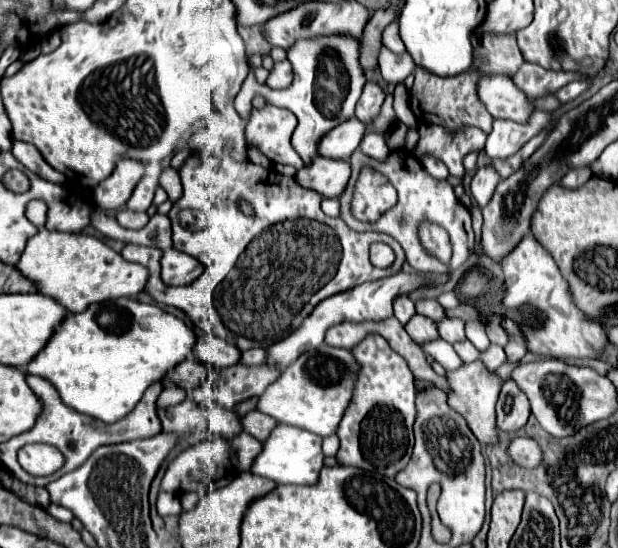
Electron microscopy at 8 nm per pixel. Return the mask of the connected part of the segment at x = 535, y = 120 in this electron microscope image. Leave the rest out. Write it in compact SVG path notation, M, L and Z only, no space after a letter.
M546 111L532 113L526 123L494 119L492 133L488 135L484 151L490 159L512 155L514 151L518 151L518 147L522 147L522 143L526 143L526 139L534 137L542 127L548 127L550 121L552 121L552 113Z

